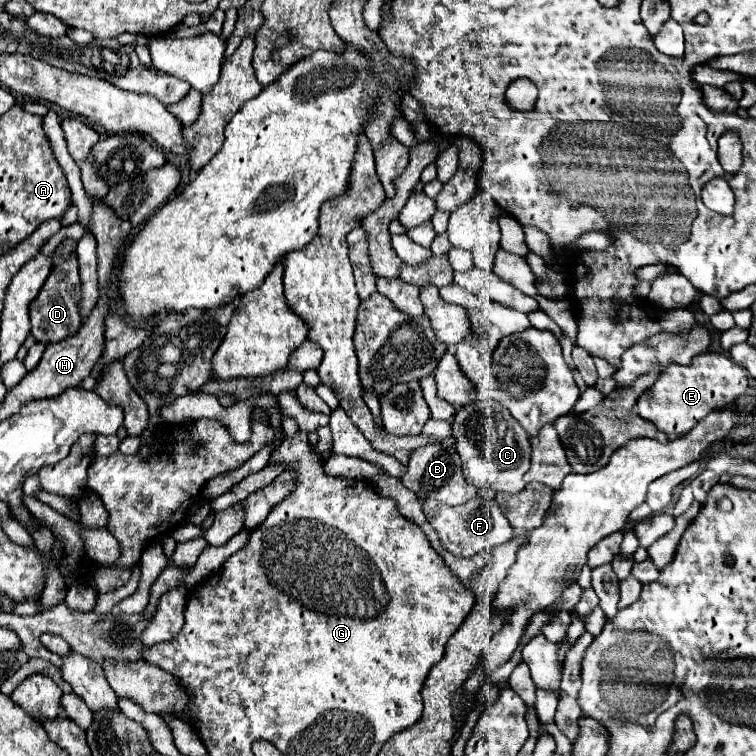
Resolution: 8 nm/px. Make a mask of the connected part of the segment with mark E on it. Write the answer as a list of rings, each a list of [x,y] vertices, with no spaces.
[[[705,352],[695,356],[689,366],[671,364],[669,368],[665,368],[655,384],[637,400],[637,412],[643,420],[653,422],[661,432],[683,436],[709,412],[715,412],[721,406],[725,408],[745,390],[747,372],[741,366],[737,366],[731,358],[723,354]]]

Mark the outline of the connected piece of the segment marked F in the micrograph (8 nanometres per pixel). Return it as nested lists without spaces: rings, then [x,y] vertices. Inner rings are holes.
[[[475,498],[465,502],[463,506],[443,506],[435,500],[425,500],[423,502],[423,514],[427,516],[429,524],[437,530],[441,544],[455,556],[461,558],[469,558],[475,556],[479,552],[491,550],[499,544],[505,544],[513,538],[513,530],[509,532],[509,520],[503,516],[501,508],[497,504],[493,504],[493,500],[485,500],[485,498]]]

